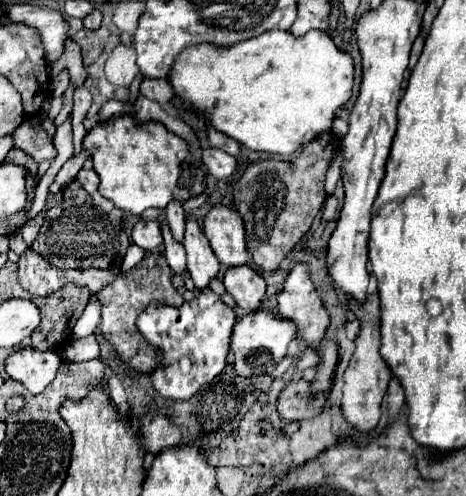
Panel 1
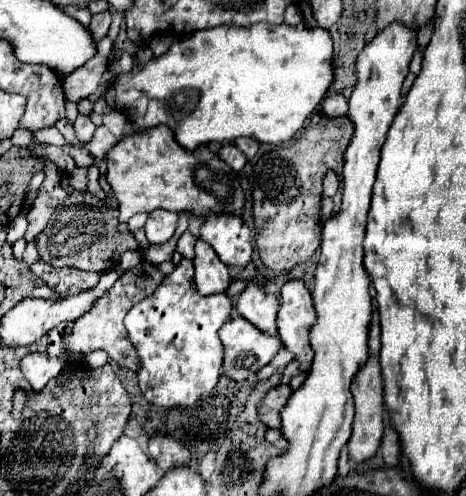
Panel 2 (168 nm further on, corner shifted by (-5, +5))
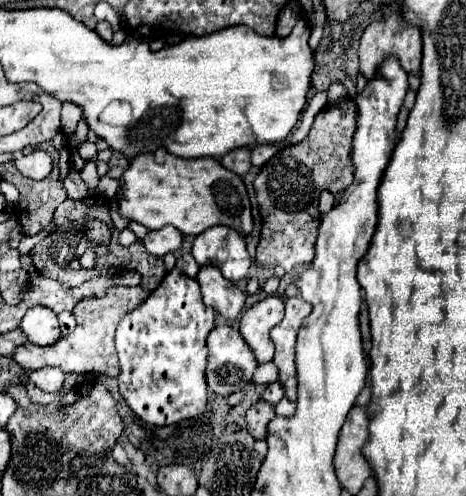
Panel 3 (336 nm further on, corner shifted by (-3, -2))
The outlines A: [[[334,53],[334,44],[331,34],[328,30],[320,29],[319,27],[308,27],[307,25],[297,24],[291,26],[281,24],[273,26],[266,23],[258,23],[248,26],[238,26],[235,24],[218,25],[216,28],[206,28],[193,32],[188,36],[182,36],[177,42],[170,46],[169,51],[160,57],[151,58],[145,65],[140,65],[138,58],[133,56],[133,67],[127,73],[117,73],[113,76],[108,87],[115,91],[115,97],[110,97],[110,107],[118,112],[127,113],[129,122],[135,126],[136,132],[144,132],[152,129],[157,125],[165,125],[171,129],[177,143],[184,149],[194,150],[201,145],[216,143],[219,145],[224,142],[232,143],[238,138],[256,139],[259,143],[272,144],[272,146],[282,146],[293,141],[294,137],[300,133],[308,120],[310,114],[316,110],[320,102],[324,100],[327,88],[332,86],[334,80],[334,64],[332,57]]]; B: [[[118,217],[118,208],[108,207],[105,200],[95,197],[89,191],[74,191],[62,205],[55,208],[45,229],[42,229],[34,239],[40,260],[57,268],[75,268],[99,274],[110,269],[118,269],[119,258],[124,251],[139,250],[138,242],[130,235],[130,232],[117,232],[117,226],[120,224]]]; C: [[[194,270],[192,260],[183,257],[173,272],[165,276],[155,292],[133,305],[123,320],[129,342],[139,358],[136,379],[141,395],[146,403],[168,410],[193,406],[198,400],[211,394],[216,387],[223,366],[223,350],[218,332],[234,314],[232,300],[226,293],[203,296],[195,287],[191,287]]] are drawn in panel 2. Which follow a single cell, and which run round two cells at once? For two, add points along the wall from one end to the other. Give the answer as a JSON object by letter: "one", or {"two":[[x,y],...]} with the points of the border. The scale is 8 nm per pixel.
{"A":"one","B":"one","C":"one"}

